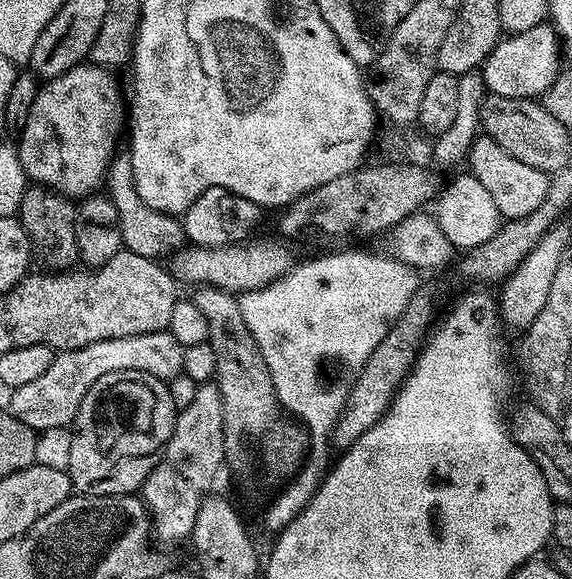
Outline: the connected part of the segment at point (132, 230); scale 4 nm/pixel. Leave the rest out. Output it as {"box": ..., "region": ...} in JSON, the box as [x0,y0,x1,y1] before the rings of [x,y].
{"box":[105,153,185,259],"region":[[[119,153],[111,160],[111,168],[107,171],[105,187],[118,211],[119,228],[122,231],[122,241],[126,250],[137,253],[138,256],[157,259],[163,257],[159,255],[172,254],[182,246],[185,236],[180,220],[172,215],[161,214],[157,210],[149,209],[141,201],[141,197],[138,197],[133,181],[133,165],[130,154]]]}

